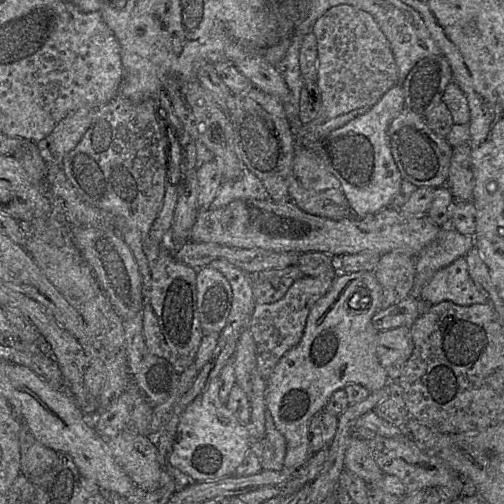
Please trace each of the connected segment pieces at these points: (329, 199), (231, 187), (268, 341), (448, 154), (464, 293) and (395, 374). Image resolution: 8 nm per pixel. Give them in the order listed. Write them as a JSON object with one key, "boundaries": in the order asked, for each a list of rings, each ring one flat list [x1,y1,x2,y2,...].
{"boundaries":[[[292,174,288,190,290,199,306,213,333,220,350,217,350,206,341,188,321,192,309,190]],[[250,170,232,181,224,181,209,209,216,210,238,199,270,199,260,178]],[[304,276,295,280,280,300,269,304,256,303,249,329,256,346,257,369,265,382,282,356,299,343,311,307,327,293,333,280,330,277]],[[403,109,391,121,388,135,391,152,402,179,418,187,437,188,447,184,453,148,446,138,440,137,428,126,426,120]],[[465,256,438,270,422,288,420,295,431,305,442,301,451,301,460,306,487,302,469,275]],[[400,326,379,331,376,354,389,379,398,379,400,377,412,351,413,341,409,327]]]}

